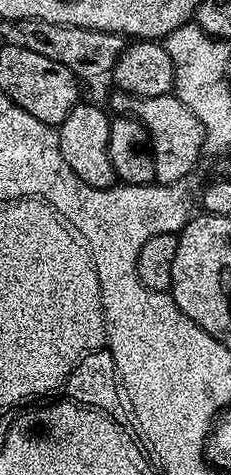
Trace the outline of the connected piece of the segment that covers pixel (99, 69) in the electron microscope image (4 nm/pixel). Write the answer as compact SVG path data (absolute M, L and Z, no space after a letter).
M20 20L17 28L21 35L21 43L37 54L45 54L45 58L53 58L53 62L61 62L80 81L95 80L98 76L114 73L115 64L125 47L124 37L116 32L78 28L68 24L46 24L43 20Z

